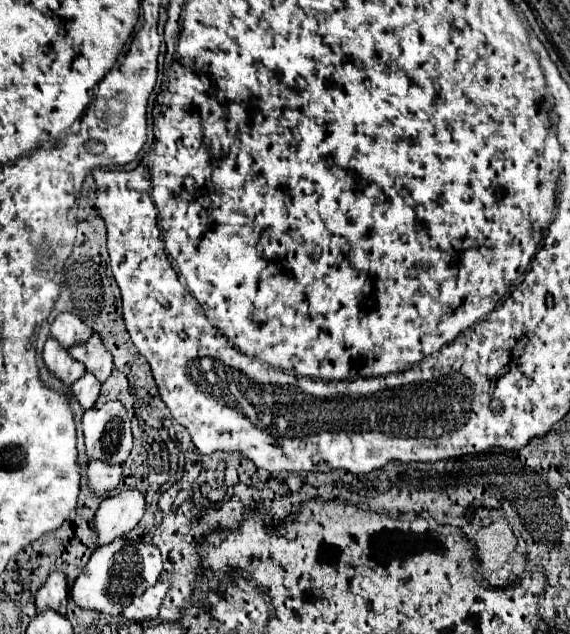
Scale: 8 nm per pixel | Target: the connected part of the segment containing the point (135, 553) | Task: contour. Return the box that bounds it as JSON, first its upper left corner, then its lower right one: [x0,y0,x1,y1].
[70,539,162,615]

